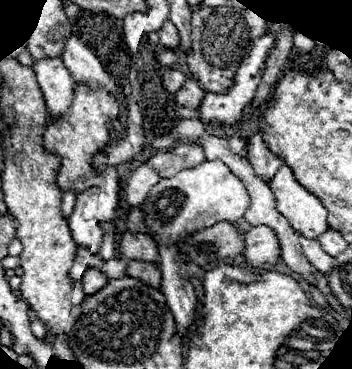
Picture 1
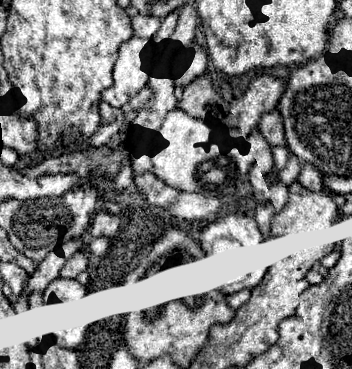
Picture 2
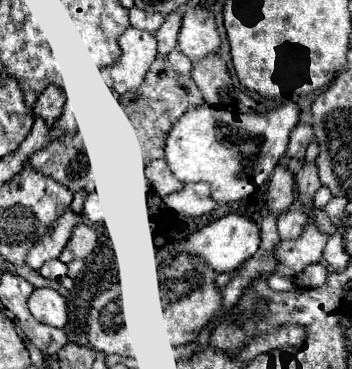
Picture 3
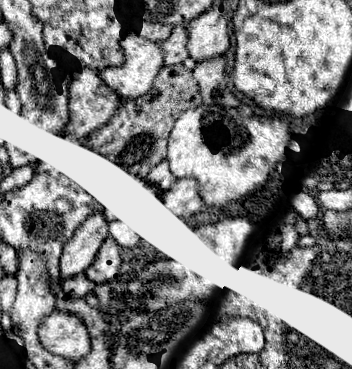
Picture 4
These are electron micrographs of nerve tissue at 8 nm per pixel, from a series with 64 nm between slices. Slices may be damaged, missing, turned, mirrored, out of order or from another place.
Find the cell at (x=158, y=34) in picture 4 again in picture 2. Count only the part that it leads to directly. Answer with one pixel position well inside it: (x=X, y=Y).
(x=145, y=27)

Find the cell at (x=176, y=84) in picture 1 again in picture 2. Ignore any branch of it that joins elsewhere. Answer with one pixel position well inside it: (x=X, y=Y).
(x=100, y=246)

